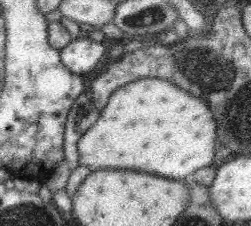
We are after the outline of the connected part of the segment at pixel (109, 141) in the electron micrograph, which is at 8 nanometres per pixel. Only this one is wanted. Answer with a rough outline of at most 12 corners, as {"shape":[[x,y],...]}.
{"shape":[[159,78],[118,87],[78,165],[186,179],[215,157],[207,103]]}

